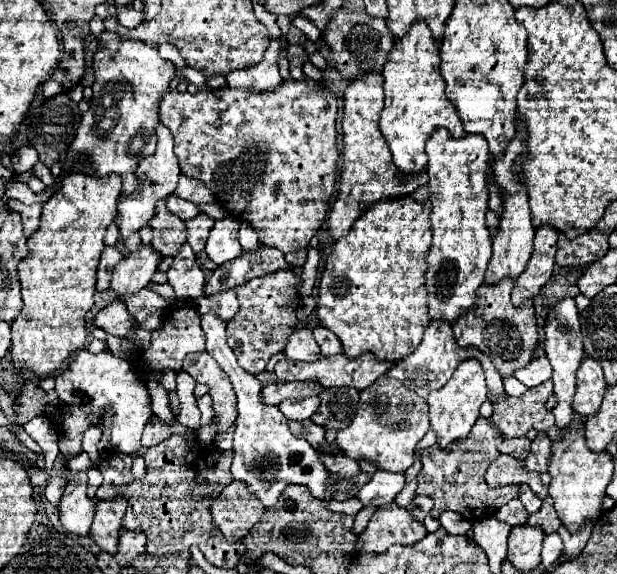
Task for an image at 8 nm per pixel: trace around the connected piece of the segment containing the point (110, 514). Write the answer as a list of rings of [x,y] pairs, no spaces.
[[[116,496],[114,500],[96,504],[94,522],[90,526],[90,536],[108,554],[114,554],[118,548],[118,532],[122,528],[124,512],[126,512],[124,496]]]

